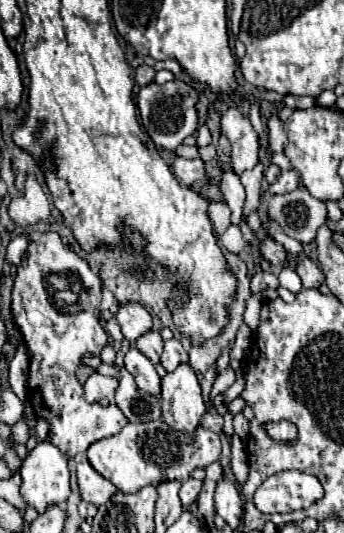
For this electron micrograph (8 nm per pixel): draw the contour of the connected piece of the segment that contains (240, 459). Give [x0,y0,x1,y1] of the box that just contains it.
[231,433,249,486]

